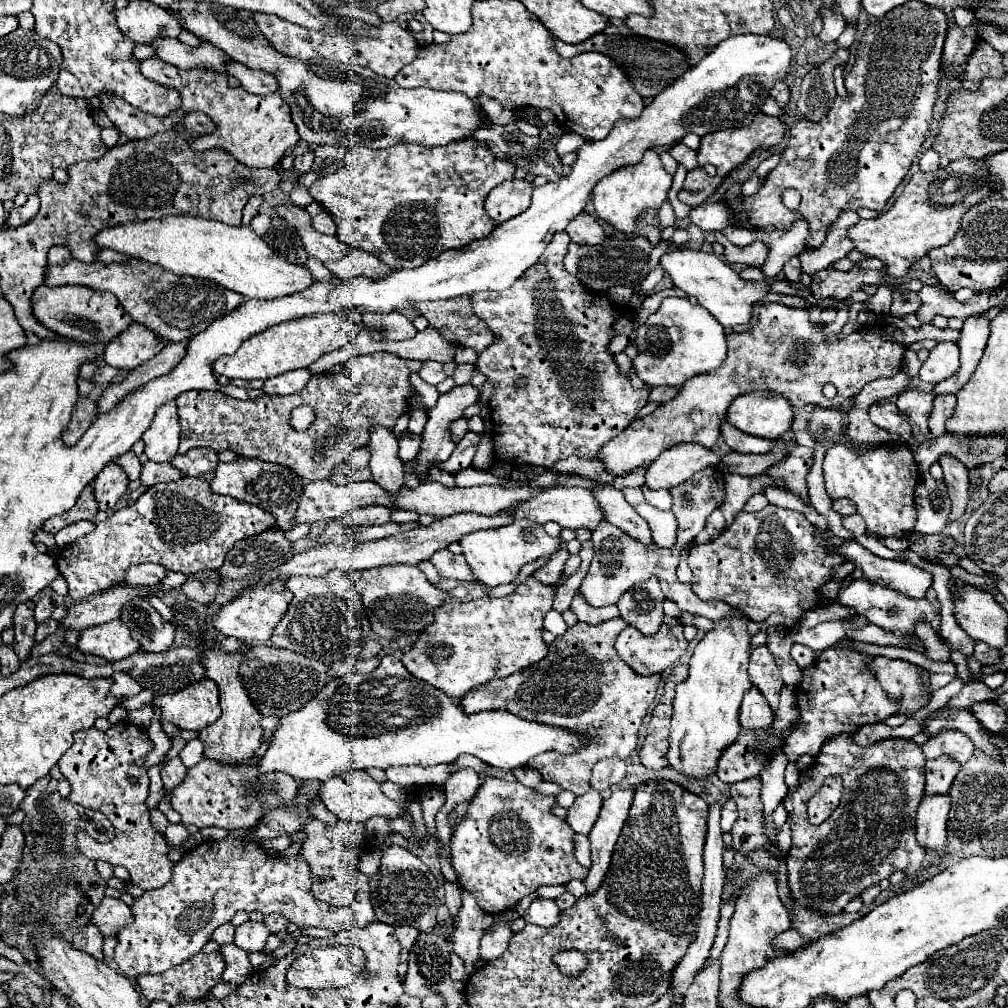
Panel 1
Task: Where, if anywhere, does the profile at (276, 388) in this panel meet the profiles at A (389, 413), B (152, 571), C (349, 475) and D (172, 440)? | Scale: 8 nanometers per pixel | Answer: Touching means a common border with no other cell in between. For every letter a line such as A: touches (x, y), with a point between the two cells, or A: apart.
A: touches (292, 393)
B: apart
C: apart
D: apart

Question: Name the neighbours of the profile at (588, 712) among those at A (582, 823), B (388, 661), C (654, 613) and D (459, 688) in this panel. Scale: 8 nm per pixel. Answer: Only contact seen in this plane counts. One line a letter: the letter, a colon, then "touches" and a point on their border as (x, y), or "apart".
A: touches (584, 794)
B: touches (540, 722)
C: touches (623, 620)
D: touches (507, 676)

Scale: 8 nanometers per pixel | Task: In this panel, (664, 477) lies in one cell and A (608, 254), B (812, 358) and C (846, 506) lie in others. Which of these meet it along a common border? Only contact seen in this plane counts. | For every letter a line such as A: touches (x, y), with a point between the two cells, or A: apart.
A: apart
B: touches (676, 444)
C: apart

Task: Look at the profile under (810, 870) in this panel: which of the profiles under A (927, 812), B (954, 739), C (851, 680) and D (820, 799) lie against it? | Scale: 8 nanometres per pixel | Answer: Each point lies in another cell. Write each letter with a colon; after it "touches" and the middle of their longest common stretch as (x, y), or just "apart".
A: touches (914, 824)
B: touches (923, 752)
C: touches (830, 737)
D: touches (819, 790)

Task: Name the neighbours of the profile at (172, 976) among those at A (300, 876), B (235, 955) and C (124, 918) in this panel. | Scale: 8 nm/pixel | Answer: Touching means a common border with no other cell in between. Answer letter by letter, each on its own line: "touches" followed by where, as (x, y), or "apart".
A: touches (169, 968)
B: touches (224, 964)
C: apart

